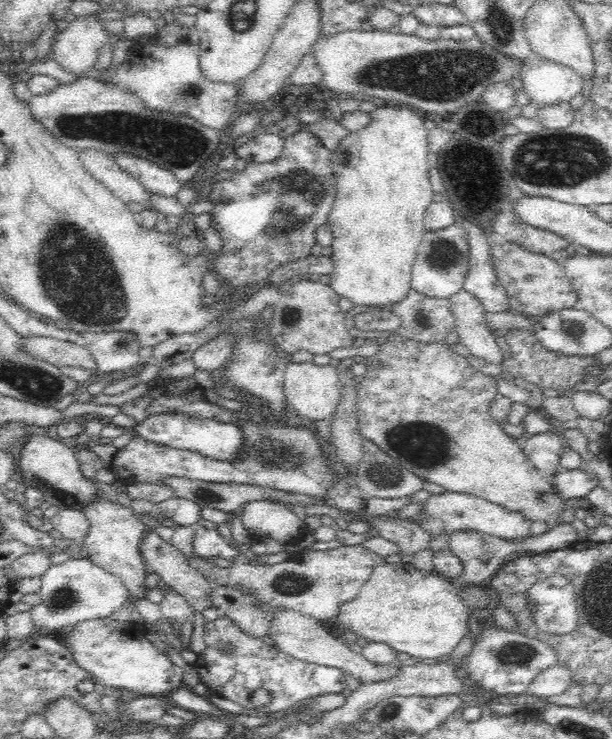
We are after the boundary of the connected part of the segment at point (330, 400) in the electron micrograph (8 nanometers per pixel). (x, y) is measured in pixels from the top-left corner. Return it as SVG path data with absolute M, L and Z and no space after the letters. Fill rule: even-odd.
M288 362L284 373L284 391L288 405L296 410L298 417L308 425L318 420L331 420L338 407L340 398L340 381L335 363L326 366L317 366L314 362Z

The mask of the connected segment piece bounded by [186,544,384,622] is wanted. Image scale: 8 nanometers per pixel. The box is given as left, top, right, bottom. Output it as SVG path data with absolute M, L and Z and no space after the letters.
M360 544L341 545L331 550L308 550L292 553L292 558L274 565L252 565L243 553L232 558L232 566L221 568L195 553L186 561L208 580L225 587L242 585L262 603L282 610L294 610L321 622L340 614L340 606L350 602L384 558Z

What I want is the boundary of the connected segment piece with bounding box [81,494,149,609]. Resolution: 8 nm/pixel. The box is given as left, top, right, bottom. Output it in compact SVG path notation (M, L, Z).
M101 494L93 503L83 506L81 510L89 522L89 531L82 544L86 558L122 579L122 583L128 589L127 607L133 609L140 600L146 599L149 590L144 583L146 582L145 562L141 559L139 551L145 525L130 507L125 507L118 501L112 501Z

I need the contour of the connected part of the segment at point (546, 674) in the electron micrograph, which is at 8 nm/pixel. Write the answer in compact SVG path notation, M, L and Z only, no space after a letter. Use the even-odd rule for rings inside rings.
M556 663L554 666L543 670L530 684L528 694L545 699L548 696L558 696L568 690L571 684L571 672L563 664Z

